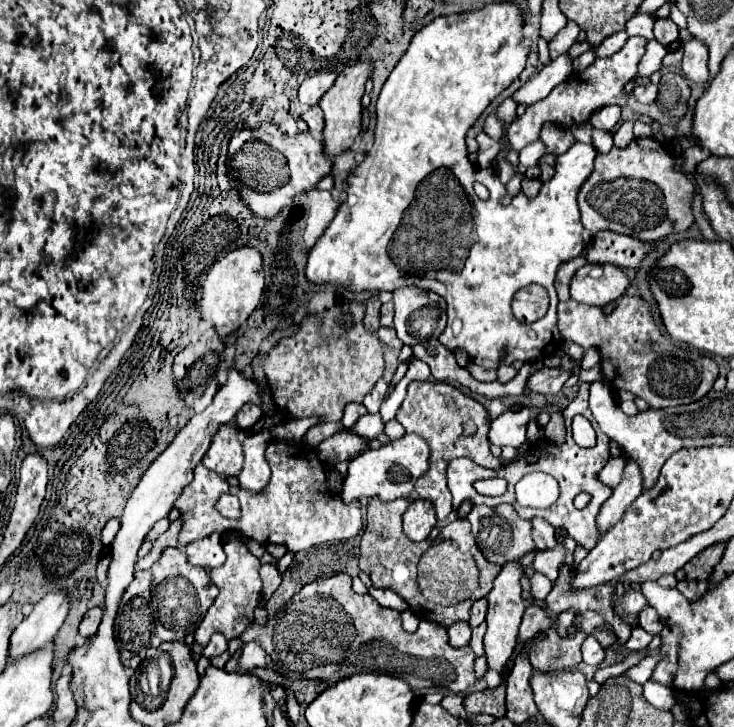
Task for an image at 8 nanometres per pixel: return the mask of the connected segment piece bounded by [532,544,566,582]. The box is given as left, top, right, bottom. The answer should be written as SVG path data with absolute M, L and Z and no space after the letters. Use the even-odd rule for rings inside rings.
M558 544L558 546L552 548L552 550L536 552L532 566L534 566L536 572L540 570L540 574L548 576L548 578L554 582L554 580L558 578L560 564L564 564L564 554L566 554L566 552L564 552L564 546L562 546L562 544Z

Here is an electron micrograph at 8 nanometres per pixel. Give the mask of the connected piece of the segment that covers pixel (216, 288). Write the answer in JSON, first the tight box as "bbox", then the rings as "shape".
{"bbox":[200,246,264,336],"shape":[[[252,246],[236,248],[230,254],[226,254],[220,262],[216,262],[206,276],[200,300],[202,318],[214,322],[214,328],[218,330],[220,336],[228,336],[230,332],[238,330],[254,312],[256,304],[260,302],[262,288],[264,288],[262,254]]]}

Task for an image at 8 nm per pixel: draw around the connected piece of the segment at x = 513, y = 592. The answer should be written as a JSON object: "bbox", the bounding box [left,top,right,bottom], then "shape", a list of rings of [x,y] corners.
{"bbox":[484,562,524,684],"shape":[[[506,562],[502,572],[494,580],[492,592],[486,596],[488,598],[488,614],[486,614],[486,624],[488,630],[484,634],[484,654],[488,662],[488,670],[496,670],[502,676],[502,684],[506,684],[506,668],[508,662],[516,650],[518,644],[518,626],[522,622],[524,614],[524,602],[522,602],[522,586],[520,578],[524,576],[524,570],[518,566],[518,562]]]}

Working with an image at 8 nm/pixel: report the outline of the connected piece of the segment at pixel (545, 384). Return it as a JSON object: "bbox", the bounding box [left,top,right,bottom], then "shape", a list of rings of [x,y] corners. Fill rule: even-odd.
{"bbox":[528,358,582,394],"shape":[[[564,358],[560,366],[556,368],[540,368],[536,370],[530,378],[528,378],[528,386],[532,392],[540,392],[540,394],[558,394],[560,388],[564,386],[564,382],[574,374],[574,368],[580,366],[582,360],[572,360],[572,358]]]}

